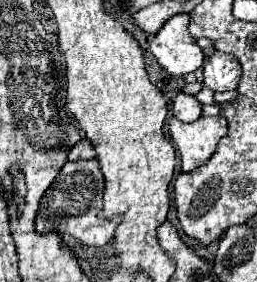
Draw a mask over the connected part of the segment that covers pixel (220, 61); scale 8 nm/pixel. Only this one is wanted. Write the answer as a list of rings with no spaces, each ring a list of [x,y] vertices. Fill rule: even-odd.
[[[215,51],[211,57],[205,57],[203,63],[203,83],[211,91],[229,91],[237,89],[241,69],[239,61],[233,55],[225,55],[221,51]]]

